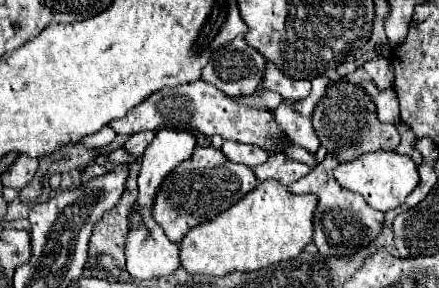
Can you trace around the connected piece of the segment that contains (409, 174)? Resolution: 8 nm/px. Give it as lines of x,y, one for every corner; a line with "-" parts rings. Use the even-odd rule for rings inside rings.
377,151
377,153
367,153
355,161
343,163
335,169
335,179
349,191
359,193
365,197
365,201
377,209
377,211
389,211
405,203
407,195
417,187
419,183
419,173
417,165
407,157
397,151

